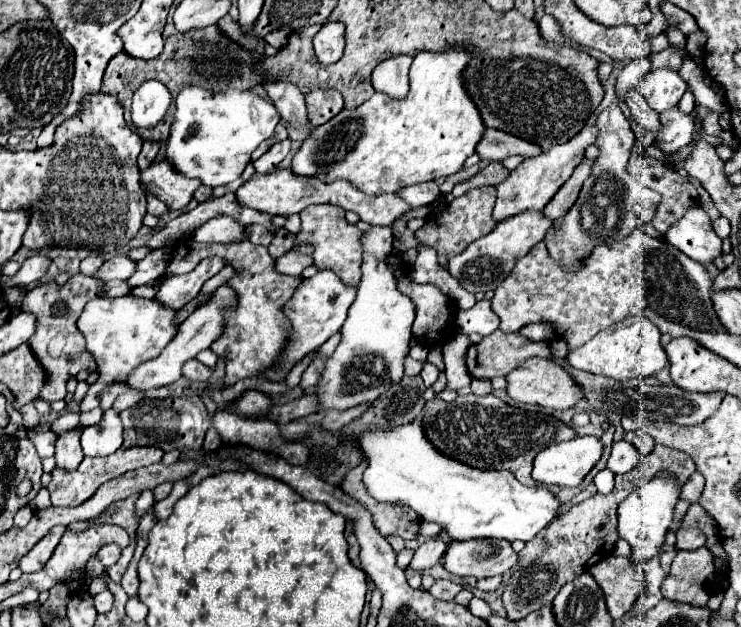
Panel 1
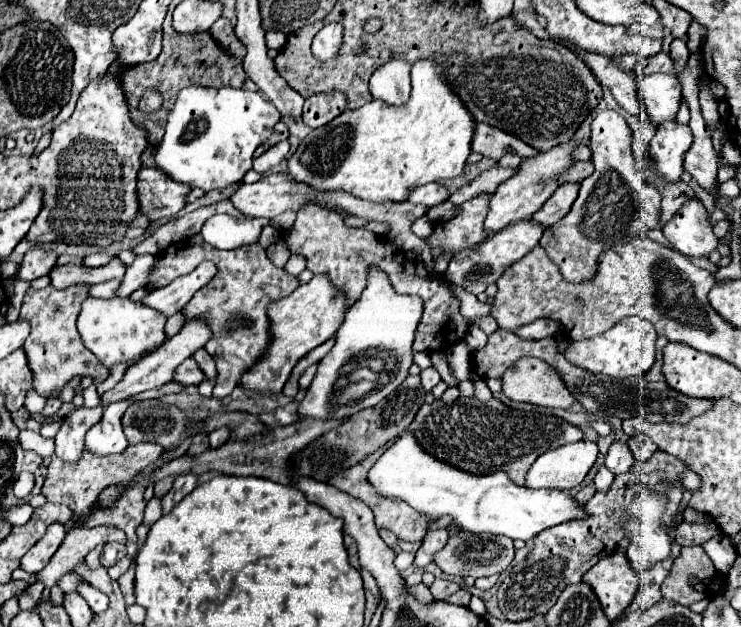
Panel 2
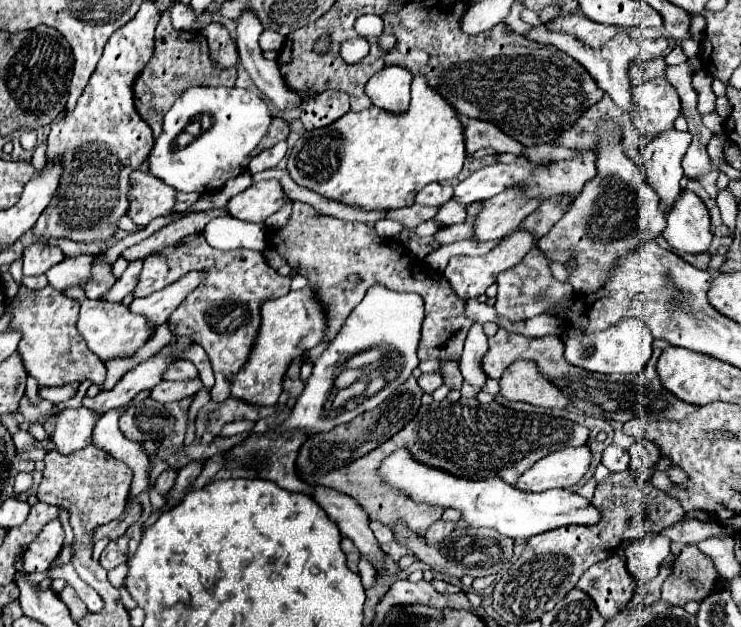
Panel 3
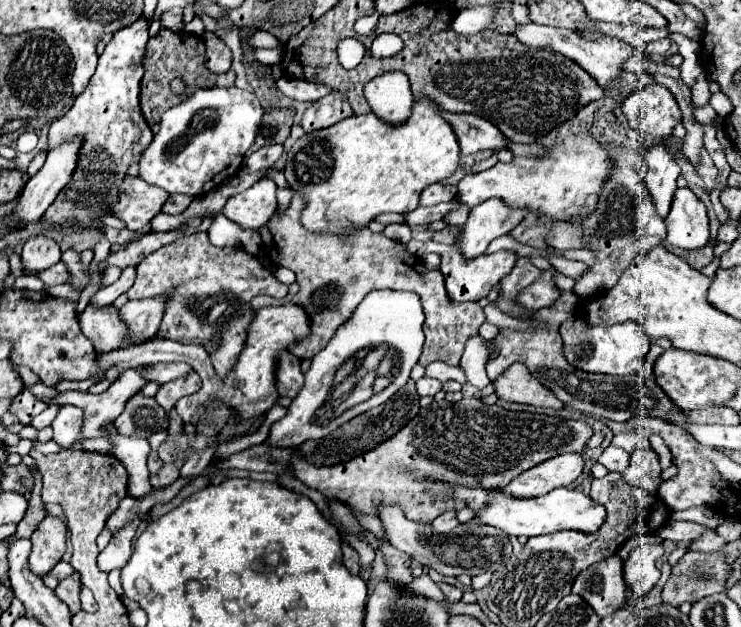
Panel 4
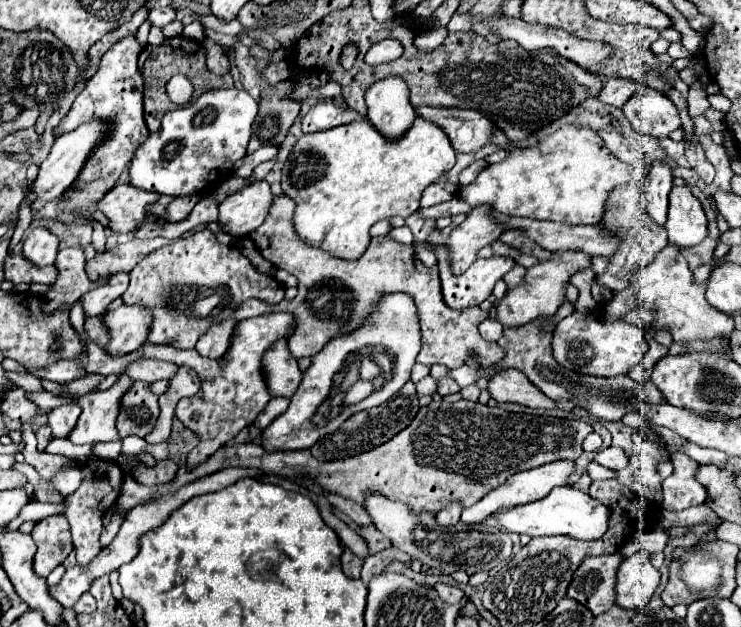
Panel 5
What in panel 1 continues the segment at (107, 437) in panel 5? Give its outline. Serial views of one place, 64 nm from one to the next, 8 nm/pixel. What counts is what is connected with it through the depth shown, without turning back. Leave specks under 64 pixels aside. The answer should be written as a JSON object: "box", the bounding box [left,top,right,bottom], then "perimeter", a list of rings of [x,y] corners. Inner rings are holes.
{"box":[124,284,236,390],"perimeter":[[[222,284],[210,302],[206,302],[204,306],[196,308],[188,318],[186,322],[178,328],[176,336],[168,342],[168,348],[164,348],[160,352],[160,356],[152,358],[152,360],[146,360],[144,364],[136,366],[124,380],[124,384],[128,384],[130,388],[134,390],[150,390],[150,388],[160,388],[160,386],[168,386],[168,384],[174,384],[178,378],[180,378],[180,370],[182,370],[182,364],[190,358],[196,358],[198,352],[210,348],[210,344],[220,336],[222,332],[222,314],[224,310],[232,308],[236,304],[236,294],[232,292],[232,288],[228,288],[226,284]]]}

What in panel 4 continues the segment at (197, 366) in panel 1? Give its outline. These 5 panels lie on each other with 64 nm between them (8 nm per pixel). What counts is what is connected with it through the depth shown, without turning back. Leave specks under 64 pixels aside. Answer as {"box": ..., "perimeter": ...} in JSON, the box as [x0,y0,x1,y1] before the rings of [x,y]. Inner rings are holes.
{"box":[144,362,192,384],"perimeter":[[[174,362],[174,364],[150,364],[144,372],[144,378],[148,382],[158,382],[158,384],[164,384],[168,380],[174,380],[174,378],[180,378],[184,374],[188,374],[192,368],[184,362]]]}

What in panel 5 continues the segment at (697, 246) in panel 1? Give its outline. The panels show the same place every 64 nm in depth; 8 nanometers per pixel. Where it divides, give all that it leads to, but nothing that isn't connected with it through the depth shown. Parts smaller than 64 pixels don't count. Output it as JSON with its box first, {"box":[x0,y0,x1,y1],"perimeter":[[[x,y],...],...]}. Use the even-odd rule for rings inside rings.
{"box":[664,186,706,248],"perimeter":[[[674,186],[670,190],[668,222],[664,228],[668,232],[668,240],[684,248],[696,246],[706,238],[706,214],[688,186]]]}

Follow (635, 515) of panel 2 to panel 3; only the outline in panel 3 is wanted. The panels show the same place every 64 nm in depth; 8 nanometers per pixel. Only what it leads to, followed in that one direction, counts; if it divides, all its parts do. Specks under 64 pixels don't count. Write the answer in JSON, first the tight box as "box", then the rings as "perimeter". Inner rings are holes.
{"box":[626,534,670,586],"perimeter":[[[644,534],[626,550],[626,568],[632,572],[636,586],[648,584],[658,576],[662,560],[670,554],[670,540],[662,534]]]}

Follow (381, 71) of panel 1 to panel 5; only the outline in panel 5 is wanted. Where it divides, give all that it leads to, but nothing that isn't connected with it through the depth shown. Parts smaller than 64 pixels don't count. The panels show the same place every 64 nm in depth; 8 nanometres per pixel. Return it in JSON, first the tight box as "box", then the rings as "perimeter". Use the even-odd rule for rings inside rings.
{"box":[366,76,416,140],"perimeter":[[[396,76],[372,84],[366,92],[366,106],[368,122],[386,140],[404,136],[416,118],[416,110],[408,100],[408,88],[404,88],[404,80],[396,80]]]}

